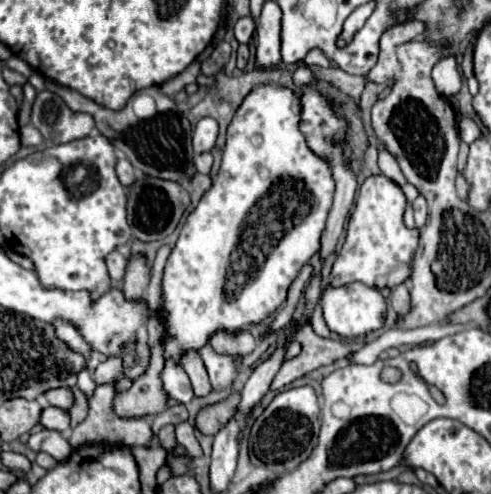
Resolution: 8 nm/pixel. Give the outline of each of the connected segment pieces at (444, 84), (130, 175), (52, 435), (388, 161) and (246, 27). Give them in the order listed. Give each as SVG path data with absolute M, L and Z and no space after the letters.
M443 59L433 67L433 83L443 97L455 97L461 91L461 73L455 59Z
M119 159L117 177L119 177L121 185L125 185L125 187L131 187L135 183L135 173L133 173L133 167L131 167L131 163L127 159Z
M43 429L39 433L33 433L31 441L27 445L29 445L31 451L35 451L35 453L45 451L51 457L55 457L57 461L63 461L63 459L67 459L71 455L71 447L69 447L67 439L61 433L57 433L57 431Z
M383 141L377 143L377 151L379 151L379 169L385 177L389 177L391 181L395 181L399 187L403 187L407 183L407 179L403 177L403 171L399 169L399 163L395 161L395 157L391 157L391 153L387 153L387 147L383 145Z
M241 17L235 25L235 37L239 43L249 43L251 41L251 33L255 29L255 23L251 17Z

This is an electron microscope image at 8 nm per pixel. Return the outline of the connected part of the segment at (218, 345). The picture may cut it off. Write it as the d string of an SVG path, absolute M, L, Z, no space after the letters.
M247 329L239 331L217 332L209 341L209 345L218 353L229 353L230 355L249 355L255 347L257 341Z

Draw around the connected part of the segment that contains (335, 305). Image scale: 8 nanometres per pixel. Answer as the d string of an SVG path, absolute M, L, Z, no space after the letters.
M349 283L343 287L327 287L321 295L321 309L323 309L325 323L333 333L345 339L355 339L383 327L387 305L379 289L371 289L363 283Z

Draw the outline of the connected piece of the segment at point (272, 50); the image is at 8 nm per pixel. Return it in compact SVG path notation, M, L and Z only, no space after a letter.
M267 1L263 5L259 25L257 25L257 65L263 69L277 67L281 63L279 55L279 35L281 35L281 9L277 1Z

